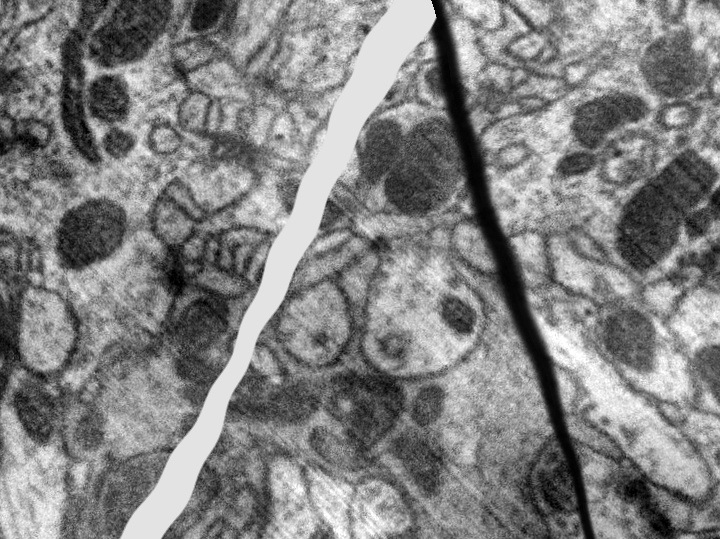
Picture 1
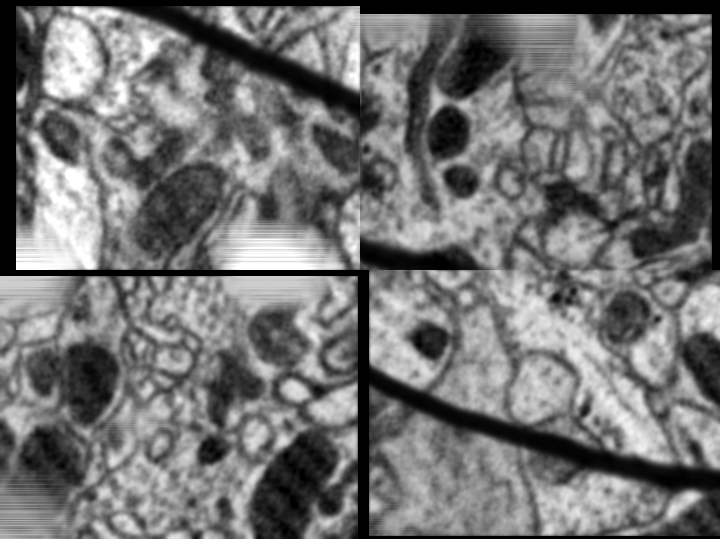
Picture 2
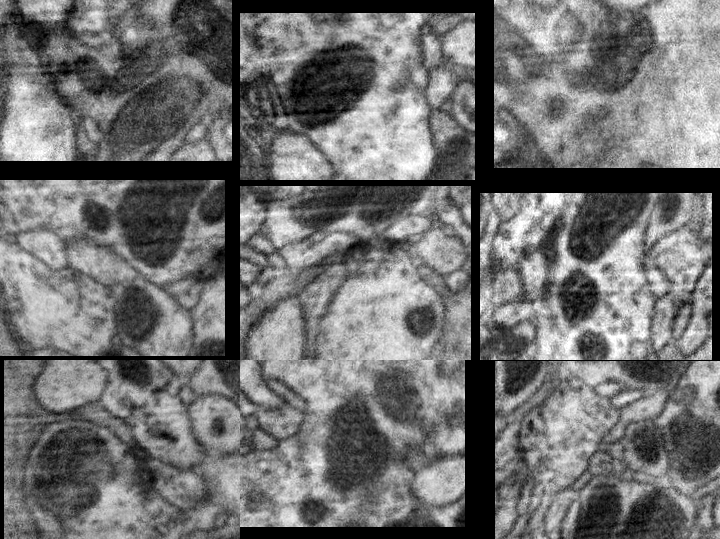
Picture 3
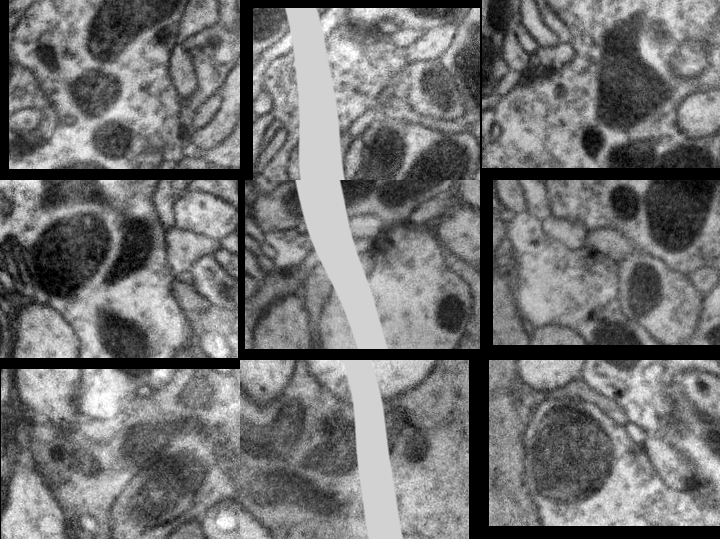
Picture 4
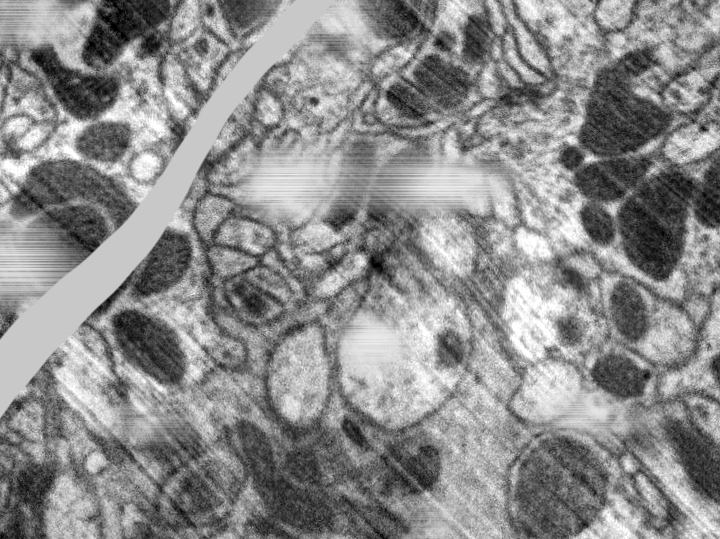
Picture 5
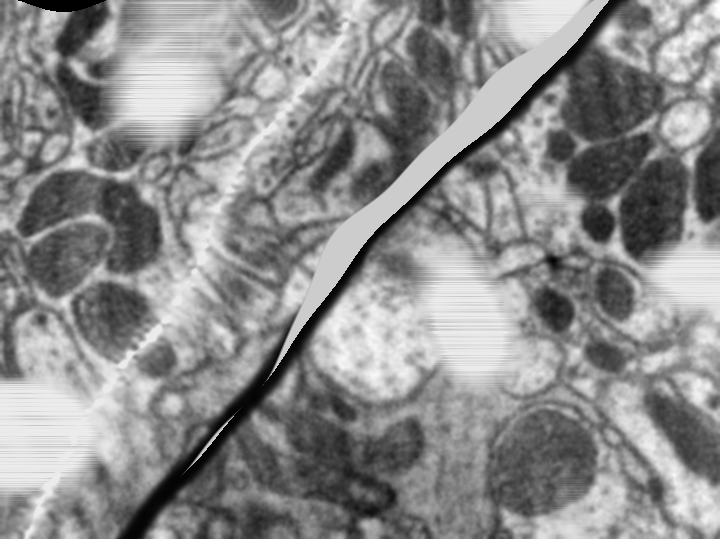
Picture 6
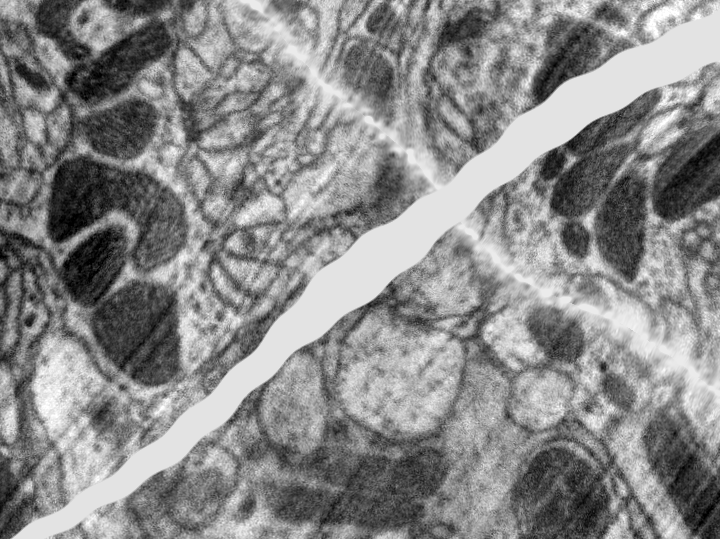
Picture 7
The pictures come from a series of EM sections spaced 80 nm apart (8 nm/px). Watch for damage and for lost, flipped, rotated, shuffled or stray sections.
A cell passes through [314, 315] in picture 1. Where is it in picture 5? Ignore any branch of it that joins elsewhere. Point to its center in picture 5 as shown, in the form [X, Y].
[297, 382]

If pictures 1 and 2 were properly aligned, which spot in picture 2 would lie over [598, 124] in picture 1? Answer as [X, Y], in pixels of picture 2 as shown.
[223, 403]

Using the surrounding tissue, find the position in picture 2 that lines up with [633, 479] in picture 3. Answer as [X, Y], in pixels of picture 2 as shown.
[26, 416]

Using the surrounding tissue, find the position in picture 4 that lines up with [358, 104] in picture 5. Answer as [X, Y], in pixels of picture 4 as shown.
[387, 92]

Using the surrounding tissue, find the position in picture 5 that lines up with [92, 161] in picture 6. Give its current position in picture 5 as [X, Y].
[76, 148]

